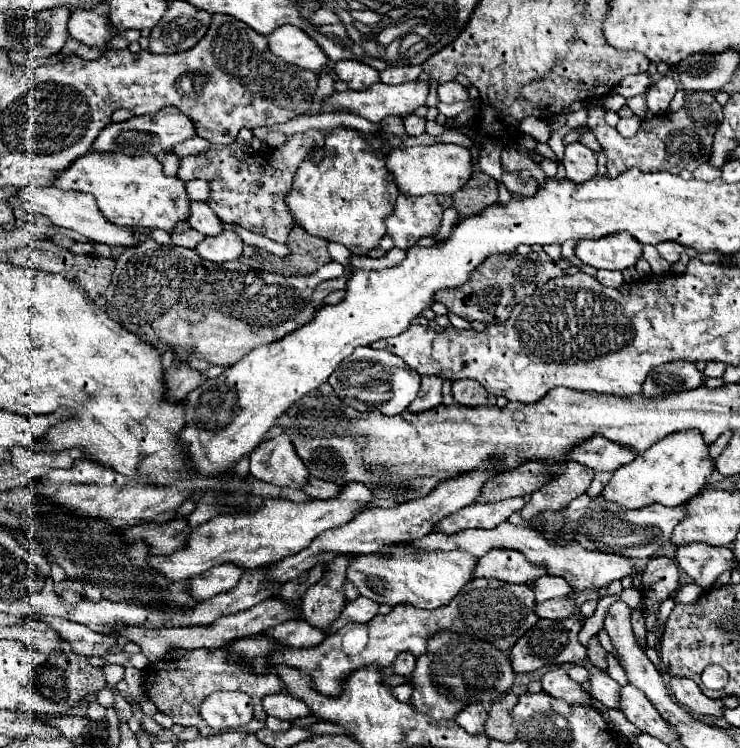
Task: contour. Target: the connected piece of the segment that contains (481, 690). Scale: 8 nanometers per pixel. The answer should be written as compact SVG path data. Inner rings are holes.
M440 632L428 642L428 654L420 656L416 670L412 672L414 696L410 704L430 714L434 720L452 720L466 704L482 702L490 704L514 684L514 670L508 656L488 642L472 640L464 634Z

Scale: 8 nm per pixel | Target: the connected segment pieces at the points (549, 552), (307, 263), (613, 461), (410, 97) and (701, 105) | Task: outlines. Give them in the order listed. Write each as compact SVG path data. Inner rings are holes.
M508 522L498 524L498 528L490 528L490 530L466 530L466 532L458 532L454 536L446 536L446 534L438 534L432 532L420 540L412 540L406 542L416 550L460 550L466 554L472 554L476 558L484 556L488 550L492 548L510 548L510 550L518 550L522 552L530 562L534 564L546 564L546 570L550 576L562 576L572 588L576 590L586 590L586 588L602 588L606 584L610 584L612 580L622 580L624 576L634 576L636 570L630 564L628 558L618 556L618 554L606 554L606 552L598 552L598 550L586 550L584 546L580 546L576 540L568 542L568 544L554 544L550 540L546 540L544 536L540 536L538 530L530 528L530 526L512 526Z
M294 224L294 228L290 230L286 246L290 248L290 254L286 256L276 256L260 248L266 260L260 260L258 264L250 264L250 266L268 272L282 272L282 276L298 276L298 274L306 276L306 274L314 274L320 266L332 262L328 254L328 240L318 240L318 236L310 236L308 232L302 232L298 224Z
M594 436L594 440L586 440L586 444L578 444L578 448L570 452L570 460L576 460L594 470L616 470L634 460L634 456L636 452L622 448L604 436Z
M378 82L362 92L354 92L354 90L334 92L334 96L330 96L324 102L322 112L332 112L336 108L348 108L354 114L358 114L370 122L382 122L388 116L410 116L416 108L426 106L426 98L428 98L428 84L426 82L406 82L406 84L398 84L398 86Z
M688 92L686 102L678 112L666 112L656 118L644 120L644 128L636 132L632 138L622 138L616 128L604 122L604 106L588 106L588 120L586 126L596 134L600 146L606 150L607 173L616 178L618 172L628 168L640 168L642 172L660 172L668 170L672 174L680 174L682 170L696 170L700 164L710 160L712 154L712 136L722 122L722 106L714 100L710 92ZM666 118L666 128L664 120Z

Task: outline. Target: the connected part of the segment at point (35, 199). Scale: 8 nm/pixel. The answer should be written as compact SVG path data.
M24 186L14 196L8 198L8 204L12 208L22 208L26 212L36 212L36 214L48 216L52 220L52 224L62 226L62 228L70 228L82 236L88 236L94 242L102 242L108 246L136 246L138 244L138 238L132 236L130 228L118 228L118 226L110 224L100 214L96 200L90 194L66 192L66 190L58 190L56 186Z

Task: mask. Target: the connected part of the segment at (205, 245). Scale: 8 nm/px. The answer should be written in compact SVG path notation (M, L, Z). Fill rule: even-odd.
M226 230L222 236L206 236L198 246L196 252L210 262L228 262L228 260L238 260L242 256L244 242L238 232Z

